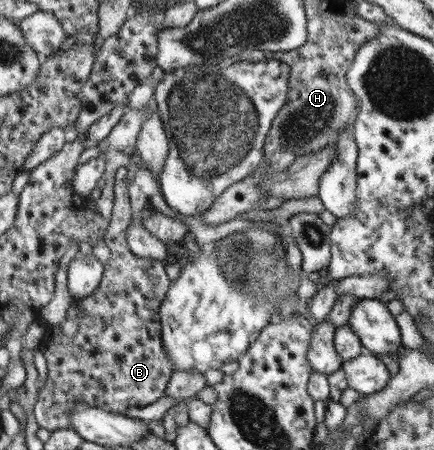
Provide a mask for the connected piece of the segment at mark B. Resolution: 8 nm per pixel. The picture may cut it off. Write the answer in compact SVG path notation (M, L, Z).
M120 179L113 182L112 214L104 236L104 243L110 250L110 255L103 264L102 279L90 295L68 304L67 317L62 323L46 331L46 343L41 353L46 363L47 380L33 405L33 415L38 427L49 432L68 428L67 415L73 405L79 403L116 414L125 413L133 407L146 407L160 399L173 372L160 341L161 323L158 315L160 302L164 299L171 281L165 274L162 261L135 257L126 245L125 234L131 221L128 182Z

